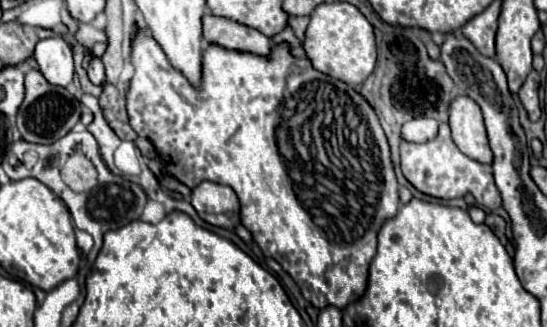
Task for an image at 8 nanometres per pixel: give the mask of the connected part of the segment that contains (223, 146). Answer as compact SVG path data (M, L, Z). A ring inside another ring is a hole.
M139 27L135 37L131 39L131 63L135 67L135 75L133 75L129 91L127 91L129 123L139 137L147 137L155 145L159 161L163 165L163 173L175 177L189 189L195 189L201 181L215 181L221 185L229 185L235 191L235 195L239 197L239 205L241 205L239 219L249 229L255 243L261 247L261 251L265 255L273 257L283 267L285 273L289 273L289 277L297 283L297 287L305 295L305 299L309 297L309 301L317 309L323 309L327 305L345 307L347 303L361 297L367 287L369 263L377 249L377 233L381 229L381 225L387 219L391 219L399 209L399 195L397 195L399 185L397 185L393 163L391 163L389 143L387 143L387 137L379 125L379 119L377 119L373 107L367 103L367 99L361 97L351 85L313 69L313 65L309 63L307 57L293 57L289 43L273 43L269 55L255 55L249 51L225 49L221 45L207 45L203 49L201 85L193 87L183 77L181 71L173 69L173 65L169 63L167 55L163 53L161 45L153 39L153 35L145 27Z

